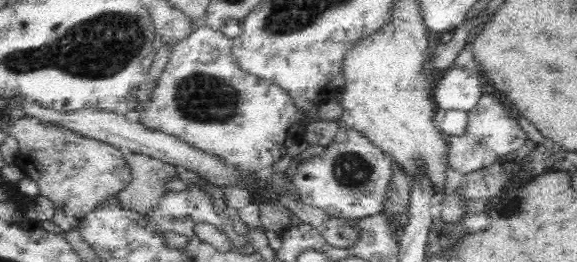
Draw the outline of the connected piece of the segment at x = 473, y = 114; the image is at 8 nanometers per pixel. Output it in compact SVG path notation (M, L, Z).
M486 93L466 113L467 127L461 135L445 135L439 130L439 134L445 137L445 144L447 144L448 169L453 169L461 175L467 175L467 173L473 173L473 171L479 171L483 167L497 163L498 159L507 156L509 151L519 149L523 143L528 141L523 129L515 120L509 118L506 111Z

